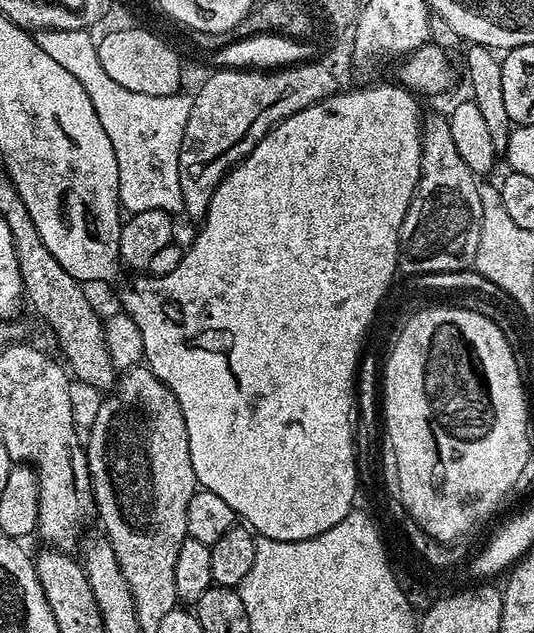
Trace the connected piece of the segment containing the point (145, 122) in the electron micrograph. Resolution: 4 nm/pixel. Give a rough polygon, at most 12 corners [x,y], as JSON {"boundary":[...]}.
{"boundary":[[90,30],[34,39],[87,90],[130,214],[183,209],[192,96],[133,93]]}

